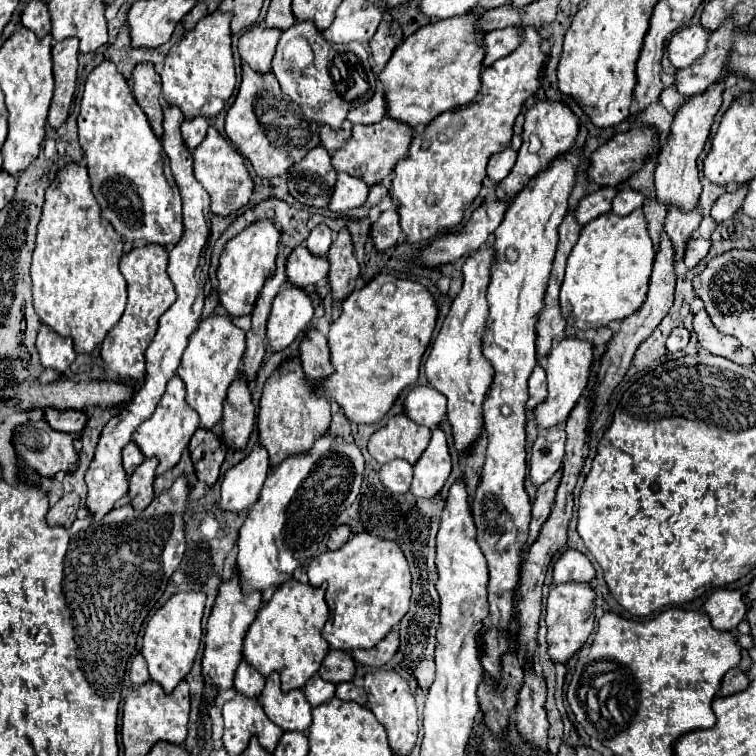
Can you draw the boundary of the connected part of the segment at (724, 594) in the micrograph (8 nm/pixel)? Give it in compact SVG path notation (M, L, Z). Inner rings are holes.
M715 590L703 604L705 614L711 620L711 626L719 632L731 632L737 628L737 624L745 618L747 606L743 602L743 596L737 590Z

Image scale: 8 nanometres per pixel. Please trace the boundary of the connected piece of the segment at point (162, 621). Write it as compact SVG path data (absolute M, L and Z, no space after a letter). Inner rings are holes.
M179 592L171 596L147 622L143 634L143 648L141 654L149 666L149 676L153 682L161 684L165 694L171 694L175 686L185 678L191 670L193 660L197 656L201 644L201 618L203 618L205 594L201 592Z

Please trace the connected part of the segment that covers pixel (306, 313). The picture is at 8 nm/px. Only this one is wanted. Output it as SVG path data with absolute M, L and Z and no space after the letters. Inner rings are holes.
M287 286L281 290L273 300L267 318L267 348L271 348L271 352L285 350L307 328L311 318L311 298L301 288Z

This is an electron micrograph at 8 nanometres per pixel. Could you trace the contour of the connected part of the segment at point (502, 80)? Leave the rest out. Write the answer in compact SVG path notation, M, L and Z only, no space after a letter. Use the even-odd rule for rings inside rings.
M521 26L521 44L509 56L497 60L481 72L479 98L457 110L443 112L423 130L419 130L409 146L405 160L397 162L391 186L391 198L397 206L385 210L375 224L371 224L375 248L387 250L399 240L401 228L407 240L431 240L445 230L457 228L463 212L471 206L487 176L487 160L491 154L505 150L511 144L513 124L525 100L541 86L541 72L549 54L541 50L541 36L533 26Z

